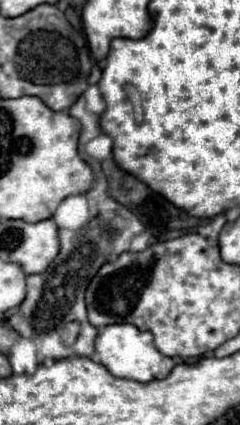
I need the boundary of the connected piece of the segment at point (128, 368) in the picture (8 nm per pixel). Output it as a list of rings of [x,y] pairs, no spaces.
[[[112,324],[102,328],[102,332],[96,338],[96,352],[100,354],[100,362],[118,378],[128,378],[136,382],[150,382],[156,378],[166,378],[170,370],[174,368],[174,360],[160,354],[154,348],[152,334],[140,332],[132,324]]]

